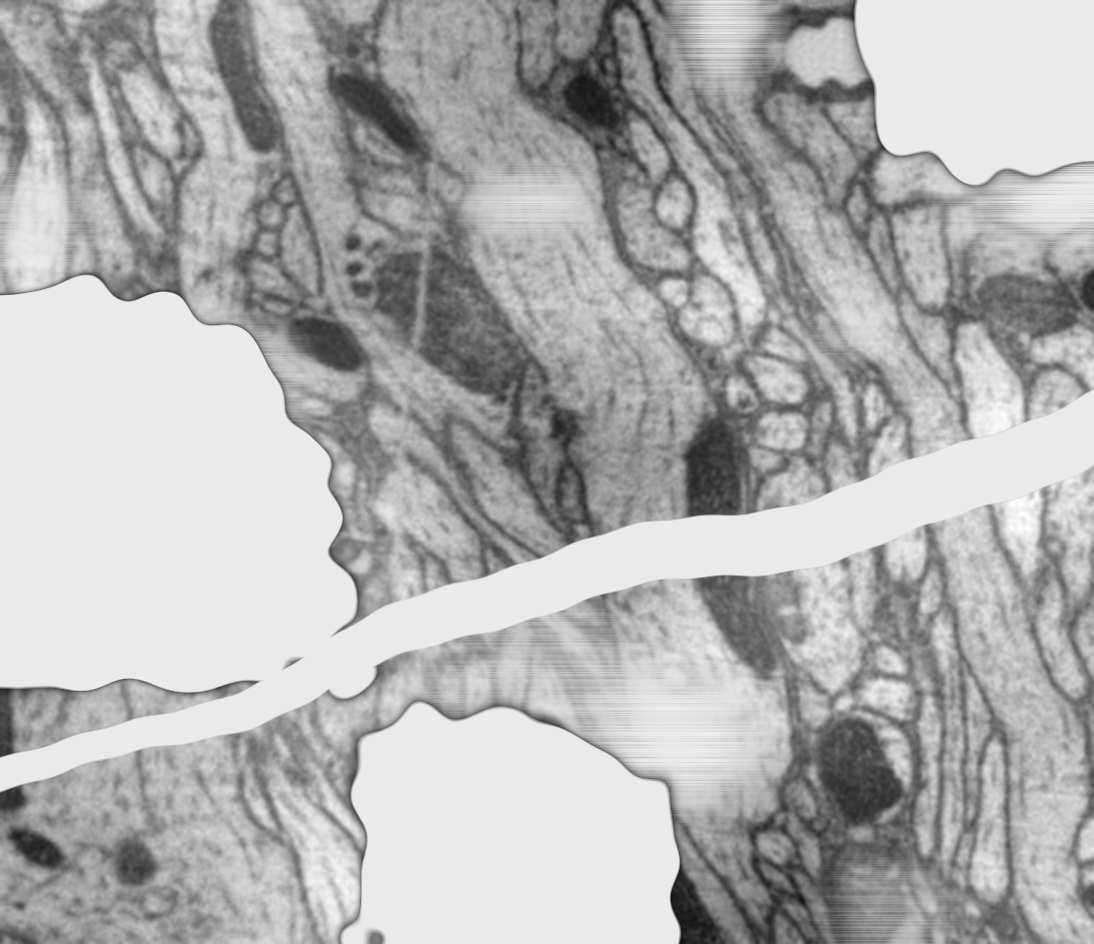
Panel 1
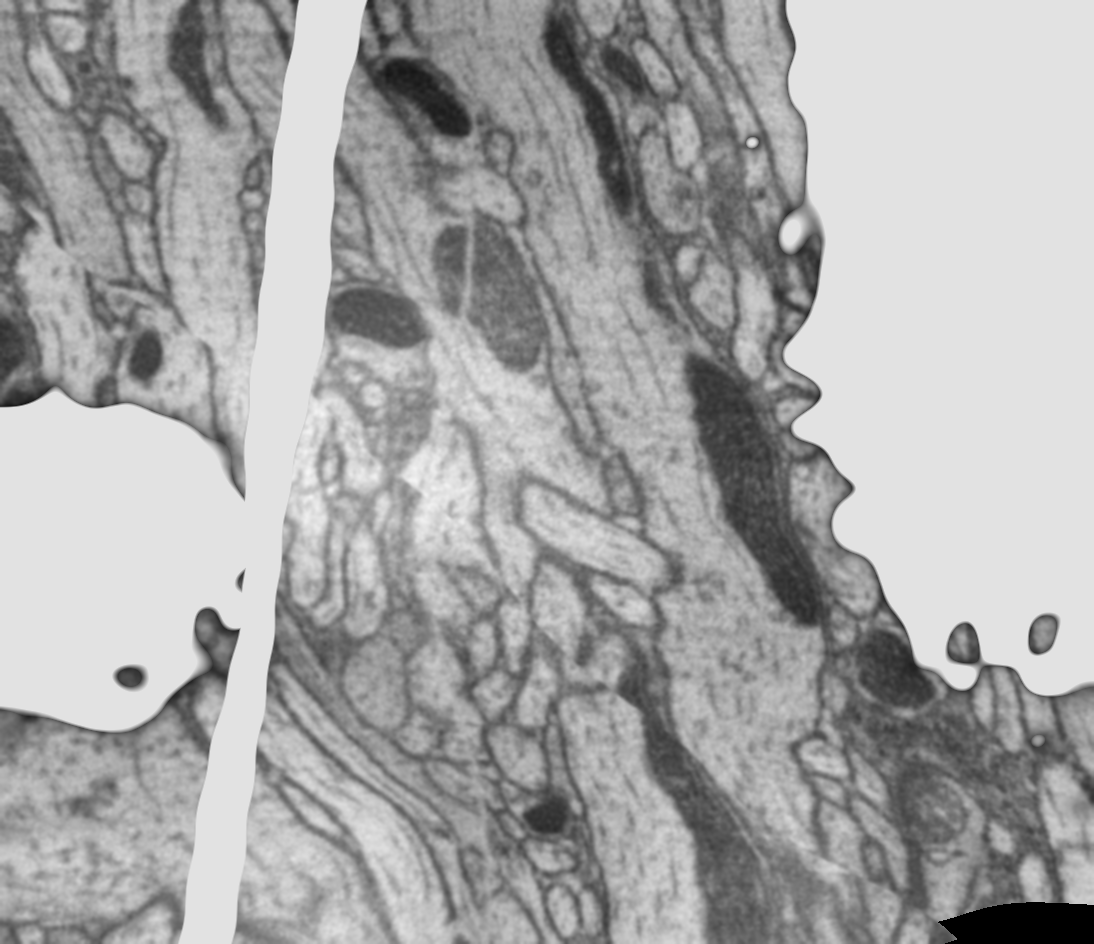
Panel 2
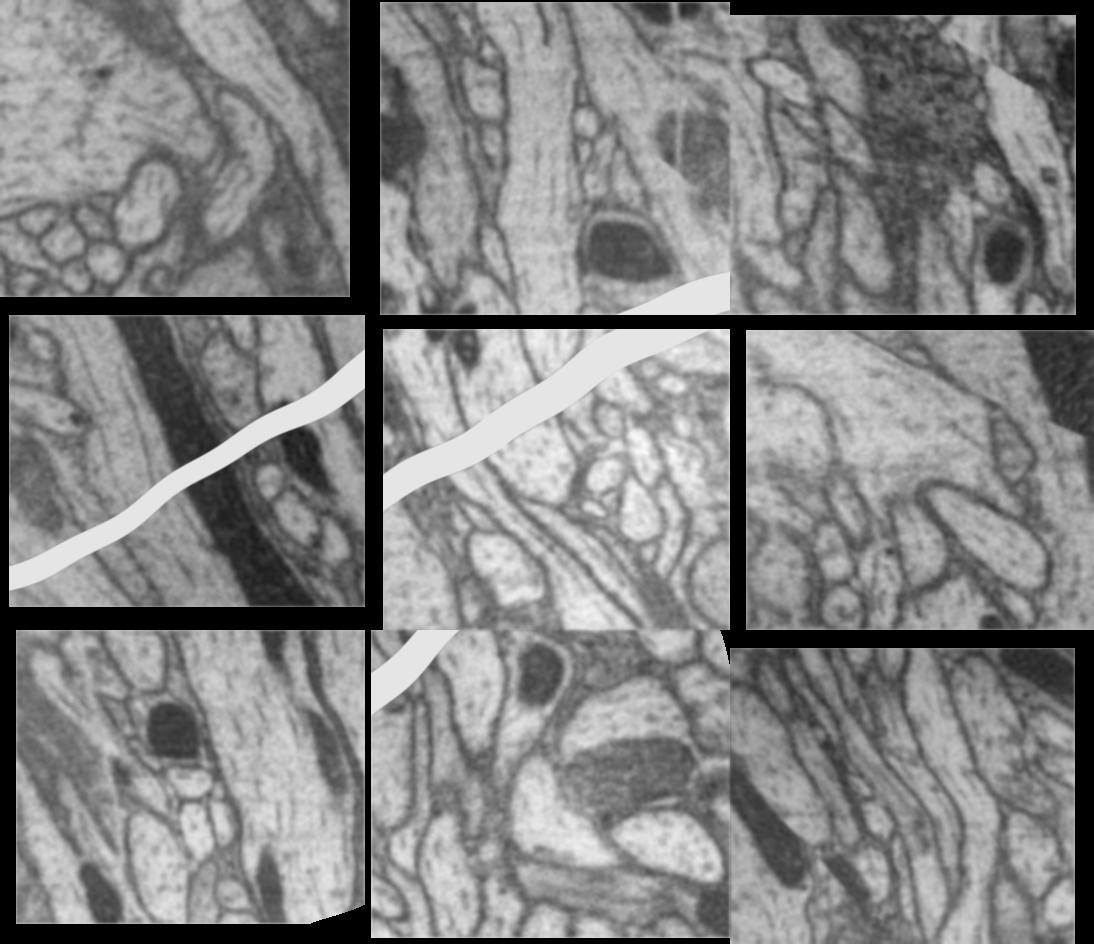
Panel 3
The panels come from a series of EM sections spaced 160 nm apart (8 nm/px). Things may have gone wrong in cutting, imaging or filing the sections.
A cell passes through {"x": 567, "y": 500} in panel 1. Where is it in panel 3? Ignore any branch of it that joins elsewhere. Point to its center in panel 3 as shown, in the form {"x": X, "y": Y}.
{"x": 1016, "y": 460}

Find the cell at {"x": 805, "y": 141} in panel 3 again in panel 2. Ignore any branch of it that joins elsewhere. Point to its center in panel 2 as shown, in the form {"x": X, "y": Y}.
{"x": 844, "y": 836}

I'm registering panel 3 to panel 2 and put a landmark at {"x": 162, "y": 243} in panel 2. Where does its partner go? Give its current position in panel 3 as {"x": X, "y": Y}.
{"x": 500, "y": 186}

